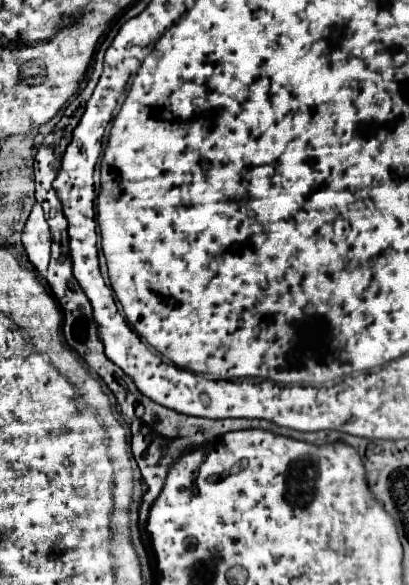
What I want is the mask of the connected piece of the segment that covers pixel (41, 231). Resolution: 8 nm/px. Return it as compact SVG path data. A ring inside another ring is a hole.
M36 205L32 209L32 213L30 213L28 221L26 221L22 243L26 247L30 263L36 267L36 271L40 275L46 275L48 261L50 261L52 237L50 237L50 227L48 227L48 223L44 219L44 213L42 213L40 205Z

